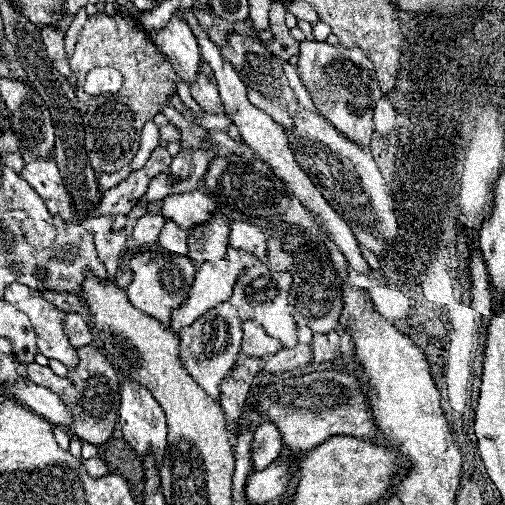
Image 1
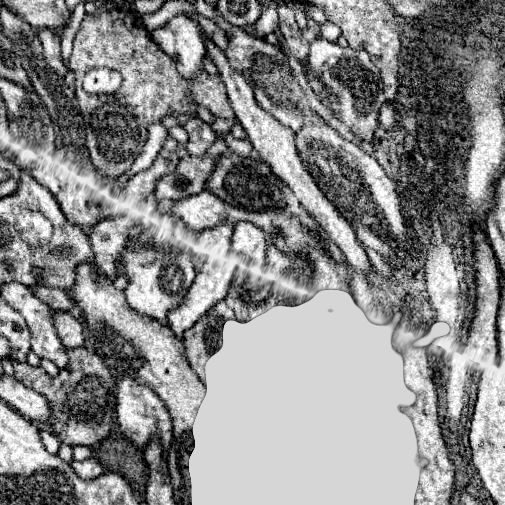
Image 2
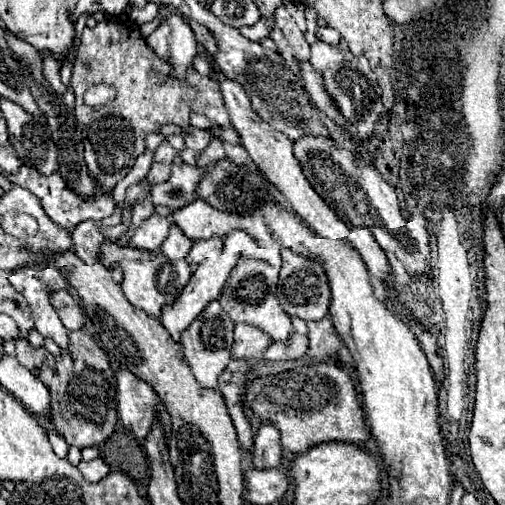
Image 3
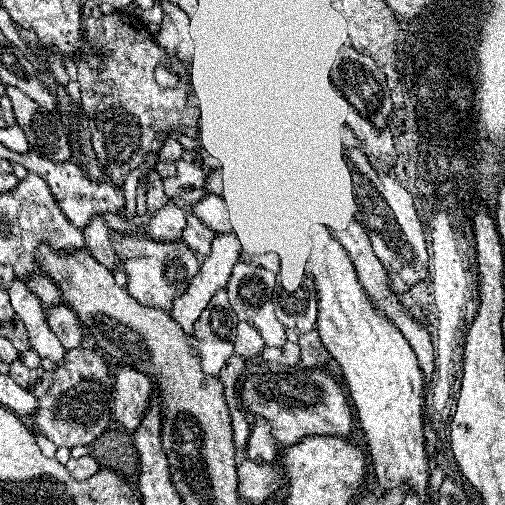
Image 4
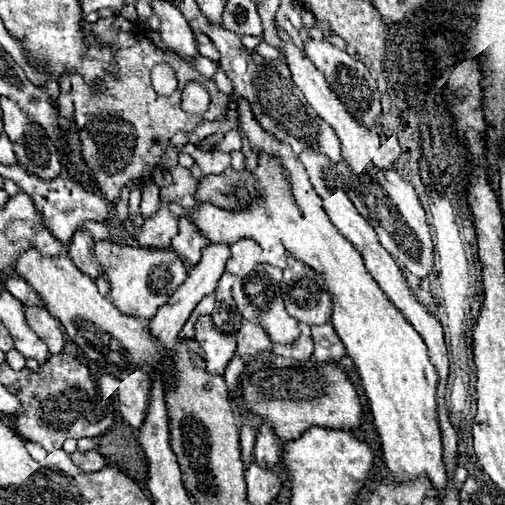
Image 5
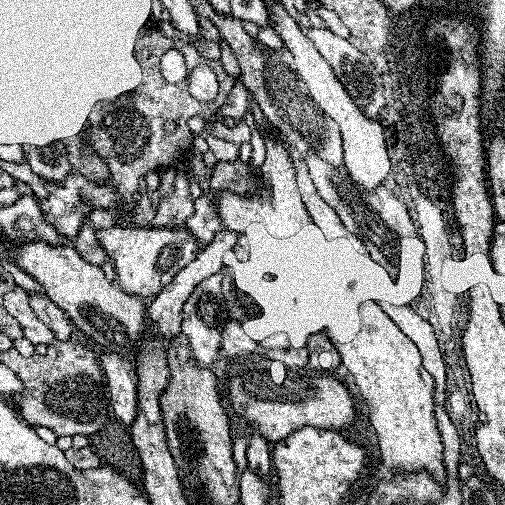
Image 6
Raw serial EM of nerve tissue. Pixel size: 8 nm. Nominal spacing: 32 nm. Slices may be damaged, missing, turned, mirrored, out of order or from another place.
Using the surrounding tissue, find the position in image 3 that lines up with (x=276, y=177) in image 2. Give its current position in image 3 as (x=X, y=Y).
(x=270, y=182)

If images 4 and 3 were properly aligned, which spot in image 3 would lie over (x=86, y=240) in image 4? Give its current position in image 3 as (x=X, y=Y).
(x=69, y=241)

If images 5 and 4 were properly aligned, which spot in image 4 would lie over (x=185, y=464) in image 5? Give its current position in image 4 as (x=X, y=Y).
(x=175, y=458)

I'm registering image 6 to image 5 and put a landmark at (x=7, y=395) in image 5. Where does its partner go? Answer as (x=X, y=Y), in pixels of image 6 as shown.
(x=17, y=380)

